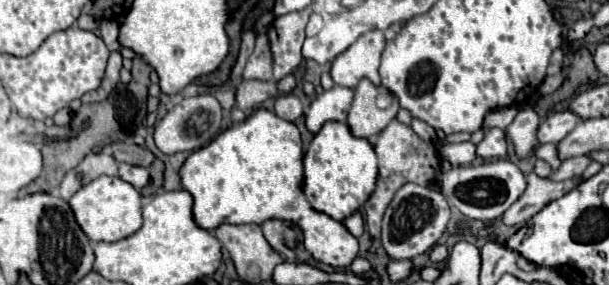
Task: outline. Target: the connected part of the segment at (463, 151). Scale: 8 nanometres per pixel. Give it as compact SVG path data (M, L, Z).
M471 141L467 143L457 143L457 145L443 145L441 149L441 155L451 161L455 167L457 165L469 165L477 159L477 153L475 153L475 145Z

